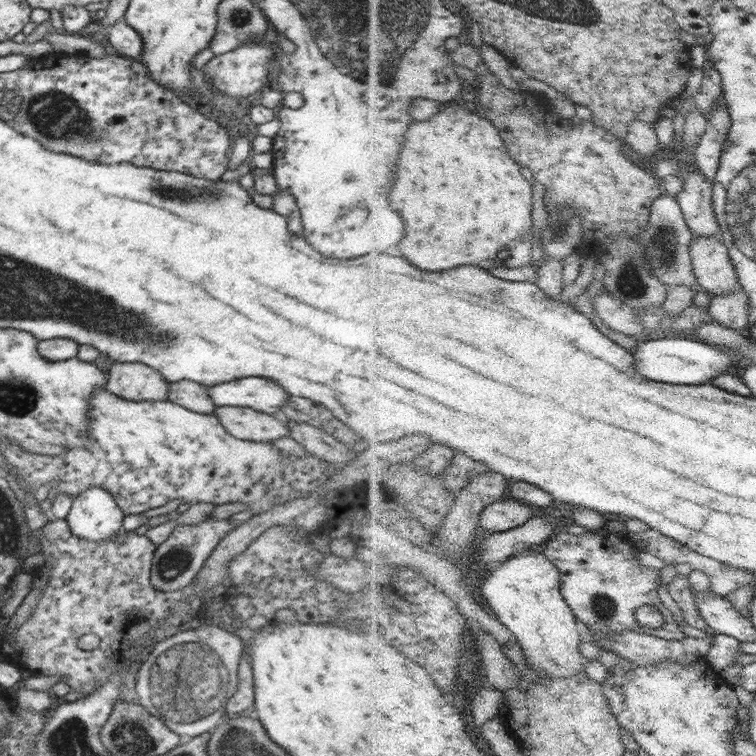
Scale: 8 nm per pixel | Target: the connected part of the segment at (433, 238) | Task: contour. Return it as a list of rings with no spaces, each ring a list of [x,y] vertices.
[[[461,102],[446,105],[432,120],[414,122],[404,146],[398,182],[392,204],[408,220],[408,234],[402,242],[404,254],[412,264],[442,272],[460,264],[498,264],[500,252],[534,228],[534,184],[522,174],[522,166],[510,156],[496,124],[482,118]]]

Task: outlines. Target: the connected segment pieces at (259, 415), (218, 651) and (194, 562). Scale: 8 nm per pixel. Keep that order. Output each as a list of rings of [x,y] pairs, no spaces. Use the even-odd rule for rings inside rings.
[[[221,406],[216,407],[213,412],[226,429],[226,432],[242,440],[249,440],[255,443],[270,443],[283,436],[289,436],[287,424],[280,422],[273,414],[260,412],[247,406]]]
[[[203,624],[161,639],[141,662],[137,673],[135,691],[140,696],[140,705],[162,718],[180,736],[211,732],[227,715],[225,702],[238,689],[243,649],[244,641],[214,624]]]
[[[212,515],[197,524],[179,524],[166,542],[157,546],[151,562],[150,584],[164,592],[179,591],[181,588],[192,584],[208,556],[218,547],[222,538],[226,537],[236,526],[230,519],[217,520]]]

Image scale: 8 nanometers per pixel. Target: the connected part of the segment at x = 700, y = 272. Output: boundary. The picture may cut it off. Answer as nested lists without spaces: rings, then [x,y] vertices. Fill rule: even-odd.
[[[721,234],[697,237],[691,249],[700,289],[713,297],[730,295],[738,290],[741,284],[739,272]]]

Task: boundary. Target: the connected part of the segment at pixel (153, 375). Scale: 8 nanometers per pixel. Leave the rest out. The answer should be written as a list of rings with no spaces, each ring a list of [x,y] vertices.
[[[115,362],[106,375],[105,389],[131,401],[166,401],[169,395],[167,380],[142,363]]]

